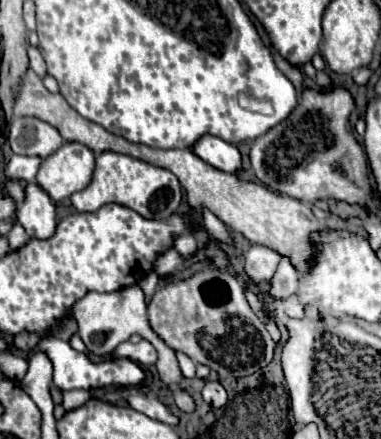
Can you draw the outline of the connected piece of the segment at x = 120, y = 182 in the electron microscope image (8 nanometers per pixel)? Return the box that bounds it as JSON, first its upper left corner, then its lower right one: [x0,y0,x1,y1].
[71,152,181,218]

